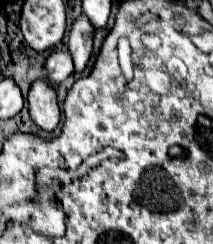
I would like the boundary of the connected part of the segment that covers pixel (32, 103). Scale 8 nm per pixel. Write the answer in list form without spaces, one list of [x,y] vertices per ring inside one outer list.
[[[37,80],[31,84],[31,90],[27,94],[27,104],[31,120],[37,124],[37,128],[45,132],[53,132],[57,128],[59,124],[57,94],[45,80]]]

